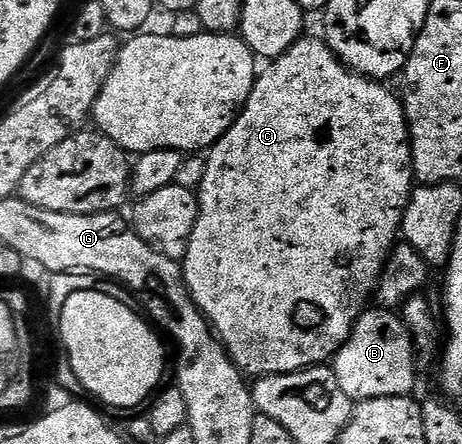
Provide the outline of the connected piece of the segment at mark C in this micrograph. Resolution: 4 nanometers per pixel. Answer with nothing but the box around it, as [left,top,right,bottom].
[182,36,414,376]

